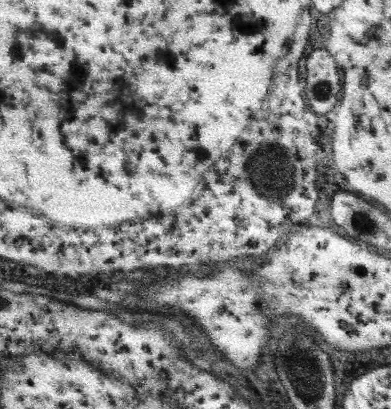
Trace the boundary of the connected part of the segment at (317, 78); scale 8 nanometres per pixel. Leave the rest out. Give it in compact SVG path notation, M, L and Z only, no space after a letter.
M311 50L307 56L307 76L305 76L305 100L311 112L325 114L339 98L339 76L333 58L323 50Z

